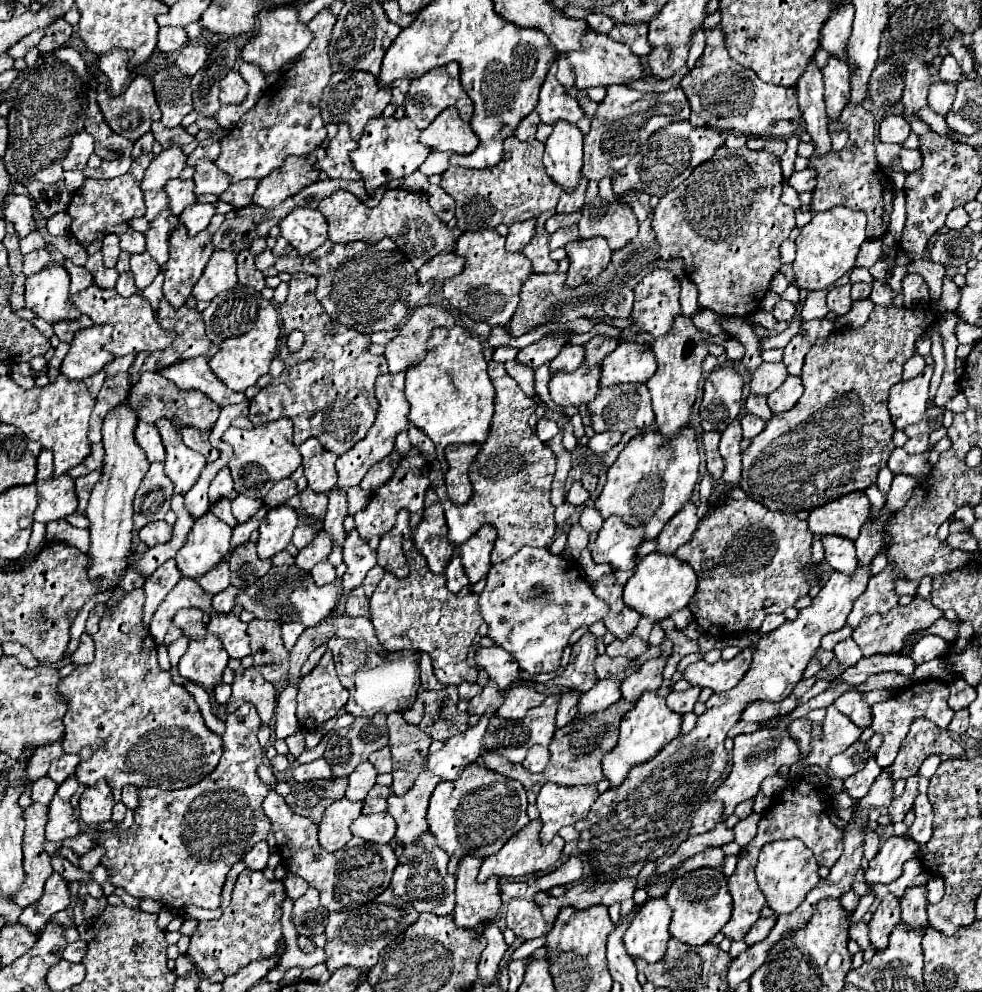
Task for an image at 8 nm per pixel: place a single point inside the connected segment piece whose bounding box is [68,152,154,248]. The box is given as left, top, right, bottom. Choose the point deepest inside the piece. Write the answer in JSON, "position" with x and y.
{"position":[97,205]}

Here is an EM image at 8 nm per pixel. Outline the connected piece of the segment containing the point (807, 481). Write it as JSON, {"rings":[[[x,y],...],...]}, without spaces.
{"rings":[[[876,304],[862,328],[832,332],[828,338],[816,342],[806,354],[800,374],[804,382],[802,398],[792,410],[776,414],[742,454],[740,488],[768,510],[800,512],[824,506],[848,492],[864,490],[874,484],[878,470],[886,466],[894,450],[894,426],[887,407],[889,390],[900,382],[904,362],[916,354],[916,340],[928,334],[936,318],[938,312],[934,306],[908,310]]]}

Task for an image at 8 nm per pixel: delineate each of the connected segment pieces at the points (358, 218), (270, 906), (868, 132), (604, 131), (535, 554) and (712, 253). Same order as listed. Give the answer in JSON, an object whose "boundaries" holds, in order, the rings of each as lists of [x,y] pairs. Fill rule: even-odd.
{"boundaries":[[[[338,190],[332,196],[324,198],[318,204],[318,210],[328,222],[328,238],[332,242],[336,244],[348,244],[354,240],[380,242],[384,236],[388,236],[408,256],[414,268],[420,268],[440,252],[448,252],[448,250],[452,252],[456,246],[452,230],[448,230],[446,224],[442,224],[438,216],[432,212],[424,192],[388,190],[376,208],[368,208],[354,194]]],[[[244,870],[232,892],[232,902],[224,908],[222,916],[214,922],[200,922],[198,930],[190,938],[188,954],[192,962],[210,976],[214,970],[222,970],[226,976],[236,974],[240,968],[248,966],[252,960],[264,960],[278,952],[282,940],[280,926],[280,906],[284,900],[284,886],[274,880],[268,882],[262,872]]],[[[846,106],[838,118],[838,126],[848,132],[848,142],[840,152],[828,152],[824,156],[812,154],[808,158],[808,168],[816,172],[816,188],[812,190],[812,212],[830,210],[832,206],[848,206],[858,208],[868,214],[866,236],[868,240],[878,240],[886,234],[892,214],[892,200],[894,200],[894,186],[892,180],[884,174],[878,166],[874,156],[874,118],[868,110]]],[[[608,86],[604,100],[598,104],[596,114],[590,124],[590,132],[584,136],[584,166],[582,174],[588,180],[602,180],[612,178],[616,172],[624,170],[626,164],[636,156],[638,148],[648,144],[648,138],[672,124],[684,122],[690,118],[690,106],[684,98],[682,88],[672,88],[664,94],[650,94],[650,92],[636,92],[628,86]]],[[[522,546],[522,550],[508,558],[502,564],[494,564],[486,576],[486,588],[480,594],[480,614],[488,624],[488,636],[508,650],[522,670],[528,674],[540,672],[556,672],[560,664],[562,650],[568,644],[568,638],[580,626],[590,626],[608,612],[608,606],[594,596],[592,586],[584,580],[580,568],[562,556],[552,554],[548,548]]],[[[746,146],[744,148],[736,148],[736,150],[730,150],[730,148],[718,148],[712,158],[708,158],[706,162],[702,162],[700,166],[696,166],[690,176],[678,186],[674,188],[672,192],[668,192],[664,198],[660,198],[658,206],[654,208],[652,212],[652,232],[656,236],[656,242],[658,242],[658,248],[660,248],[660,258],[662,260],[668,260],[668,258],[682,258],[684,260],[684,268],[686,268],[686,274],[688,278],[698,286],[698,306],[702,308],[710,308],[714,310],[716,314],[726,314],[726,316],[740,316],[740,318],[748,318],[754,310],[758,310],[758,306],[762,304],[762,298],[764,294],[768,292],[770,288],[770,280],[774,278],[774,274],[780,270],[780,244],[790,236],[792,228],[796,226],[794,222],[794,210],[786,204],[780,202],[780,192],[782,192],[782,170],[780,170],[780,164],[778,164],[778,158],[766,150],[748,150]],[[766,178],[774,178],[774,186],[766,186]]]]}

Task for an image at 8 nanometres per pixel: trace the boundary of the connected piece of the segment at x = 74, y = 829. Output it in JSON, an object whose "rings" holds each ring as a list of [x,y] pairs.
{"rings":[[[68,778],[62,782],[50,802],[48,824],[46,824],[46,840],[62,842],[66,838],[74,838],[80,834],[78,818],[74,816],[74,808],[70,804],[72,794],[78,790],[76,778]]]}

